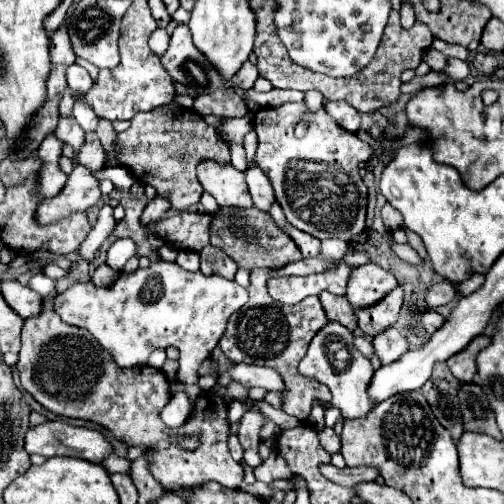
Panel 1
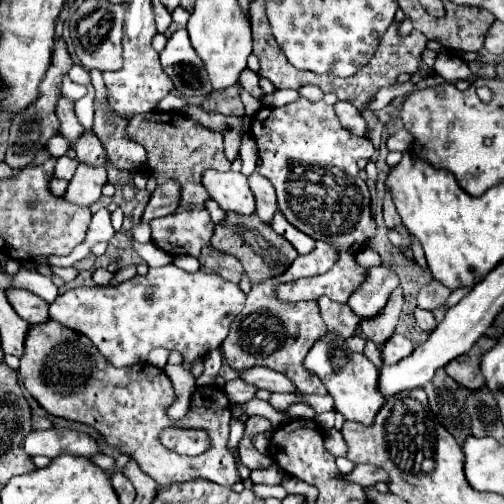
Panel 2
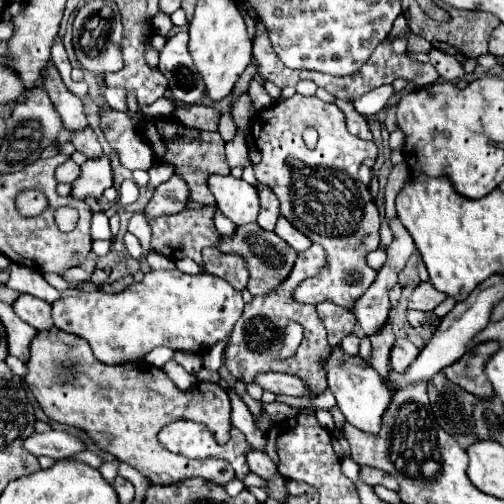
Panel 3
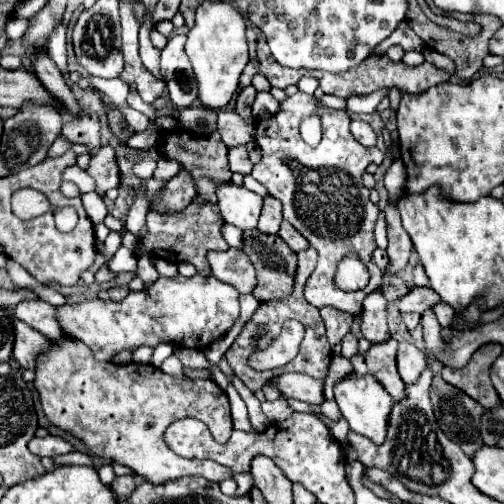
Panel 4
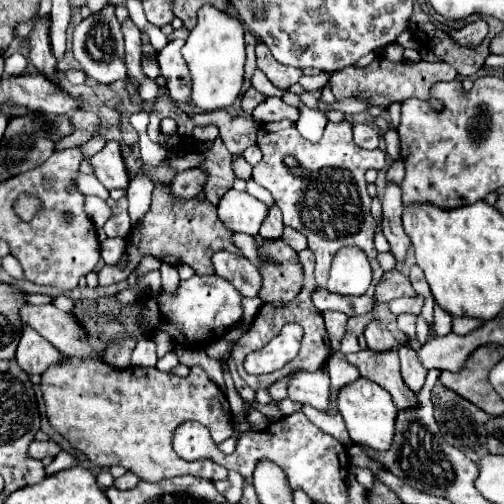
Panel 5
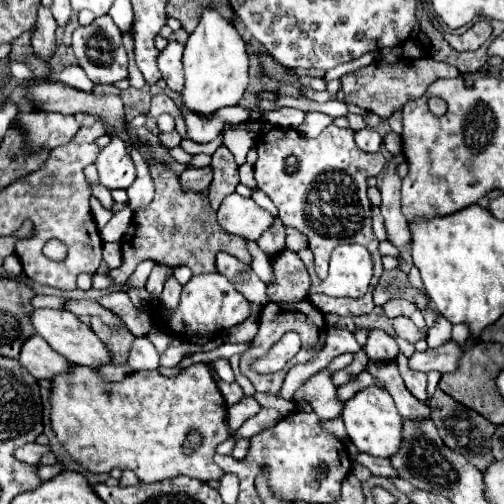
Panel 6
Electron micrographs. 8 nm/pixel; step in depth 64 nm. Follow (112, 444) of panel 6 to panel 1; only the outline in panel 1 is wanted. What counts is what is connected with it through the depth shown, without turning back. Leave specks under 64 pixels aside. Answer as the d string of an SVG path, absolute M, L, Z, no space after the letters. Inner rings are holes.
M54 296L44 298L40 314L24 320L22 350L16 368L20 372L22 388L46 410L58 416L82 418L106 426L116 438L130 446L146 444L152 452L154 478L166 490L188 490L210 480L220 482L226 488L238 488L244 480L242 466L230 456L226 446L230 434L228 406L216 392L202 392L190 418L180 428L168 428L160 420L160 410L170 400L164 372L150 366L120 368L88 330L62 322L54 312ZM184 436L198 438L198 448L180 448L176 440Z

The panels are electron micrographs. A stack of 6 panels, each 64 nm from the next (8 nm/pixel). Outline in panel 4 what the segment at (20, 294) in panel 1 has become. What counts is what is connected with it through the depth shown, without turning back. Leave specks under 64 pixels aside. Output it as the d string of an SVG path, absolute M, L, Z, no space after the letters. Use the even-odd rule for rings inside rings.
M34 298L34 300L22 300L16 308L14 308L14 316L22 322L26 322L28 326L32 326L34 330L40 330L46 338L50 340L60 340L66 334L60 330L56 316L54 316L54 306Z

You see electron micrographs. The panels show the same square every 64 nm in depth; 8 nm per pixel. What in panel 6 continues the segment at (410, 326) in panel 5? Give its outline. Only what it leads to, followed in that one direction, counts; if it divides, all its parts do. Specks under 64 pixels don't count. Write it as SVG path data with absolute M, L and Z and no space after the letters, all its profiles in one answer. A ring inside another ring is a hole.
M406 316L394 318L393 327L398 337L406 338L406 340L412 342L412 344L416 344L416 342L422 338L420 330L418 330L418 328L414 326L414 322L412 322L410 318L406 318Z

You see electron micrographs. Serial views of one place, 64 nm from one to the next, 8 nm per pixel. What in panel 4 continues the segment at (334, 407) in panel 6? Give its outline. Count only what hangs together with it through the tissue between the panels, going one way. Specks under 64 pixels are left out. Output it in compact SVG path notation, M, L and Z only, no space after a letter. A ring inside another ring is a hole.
M282 374L276 378L270 378L266 382L268 386L276 386L278 392L284 398L294 398L310 404L322 404L324 402L324 382L312 380L304 374Z

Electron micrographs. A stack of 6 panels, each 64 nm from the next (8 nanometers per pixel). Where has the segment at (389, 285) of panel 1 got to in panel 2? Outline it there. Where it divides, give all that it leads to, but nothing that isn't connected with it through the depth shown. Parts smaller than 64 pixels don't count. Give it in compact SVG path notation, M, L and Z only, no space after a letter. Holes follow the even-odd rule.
M386 266L368 268L364 282L356 288L356 292L352 292L348 306L360 318L376 316L376 312L380 312L380 308L384 308L392 290L398 286L400 286L400 282L398 282L398 276L394 270L390 270Z

